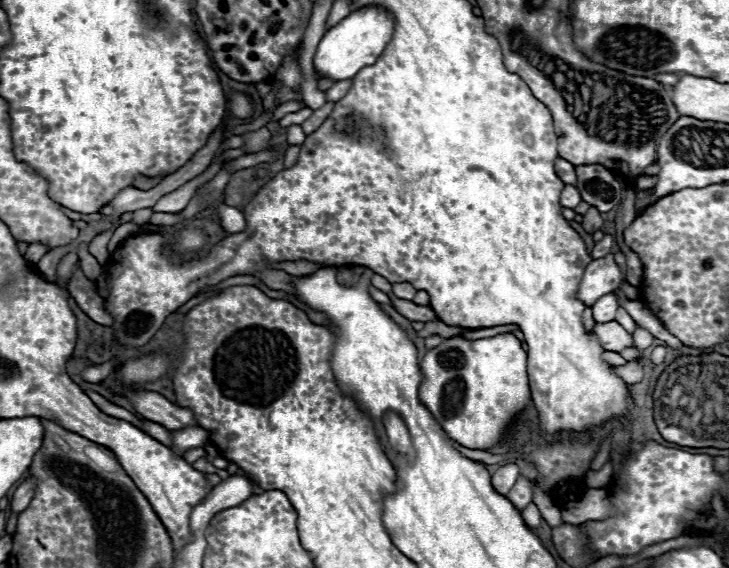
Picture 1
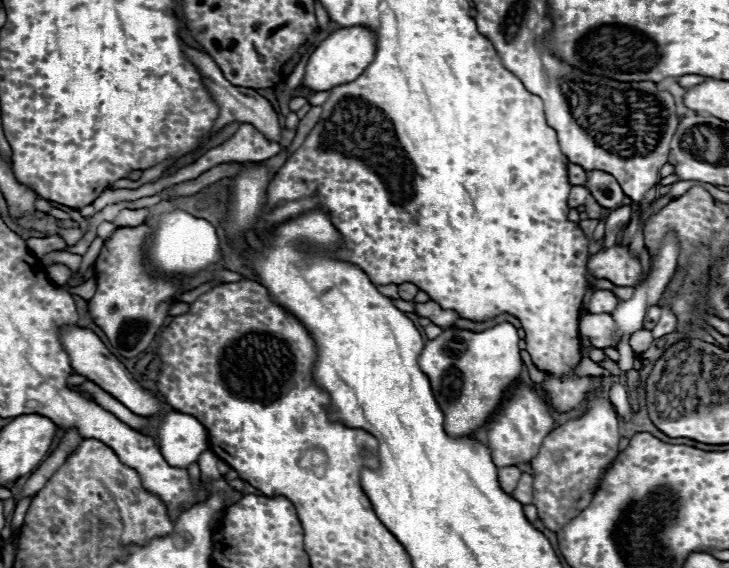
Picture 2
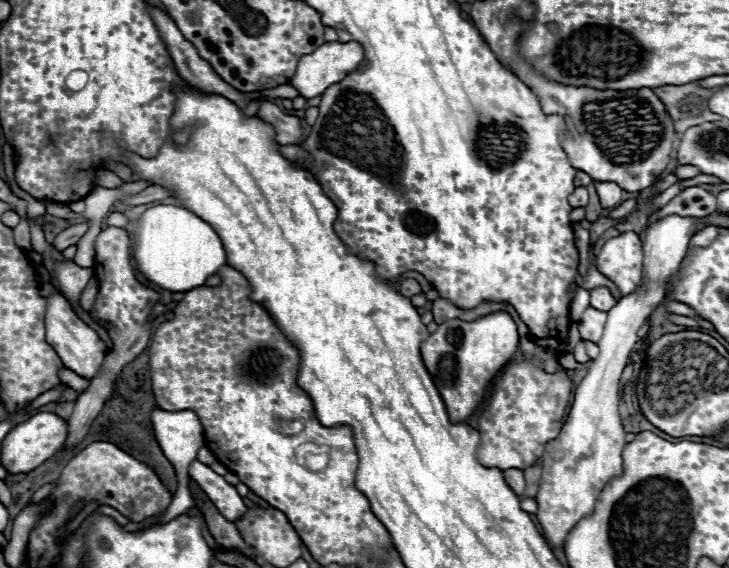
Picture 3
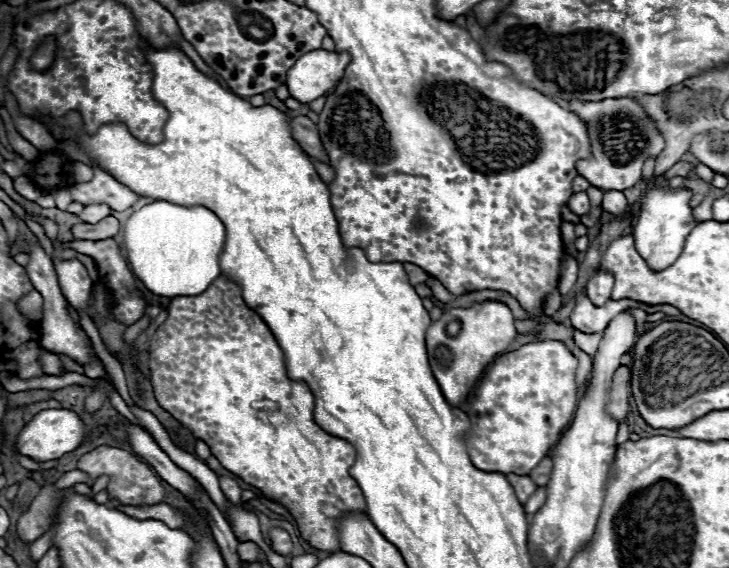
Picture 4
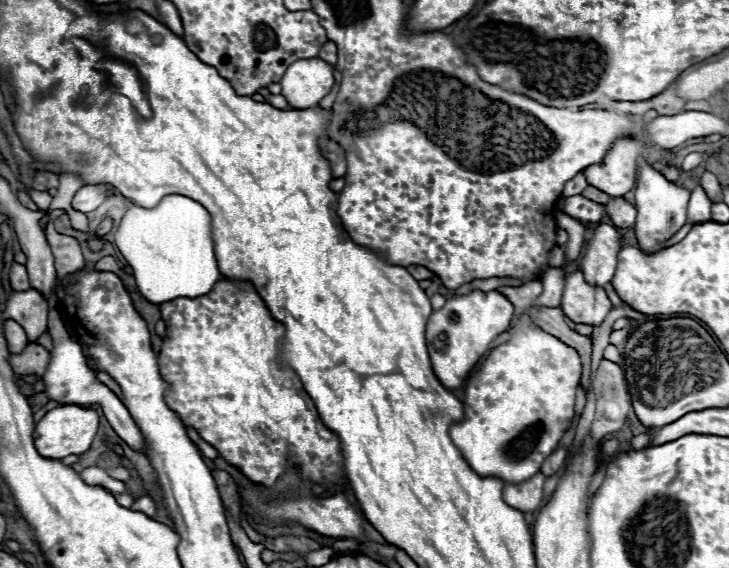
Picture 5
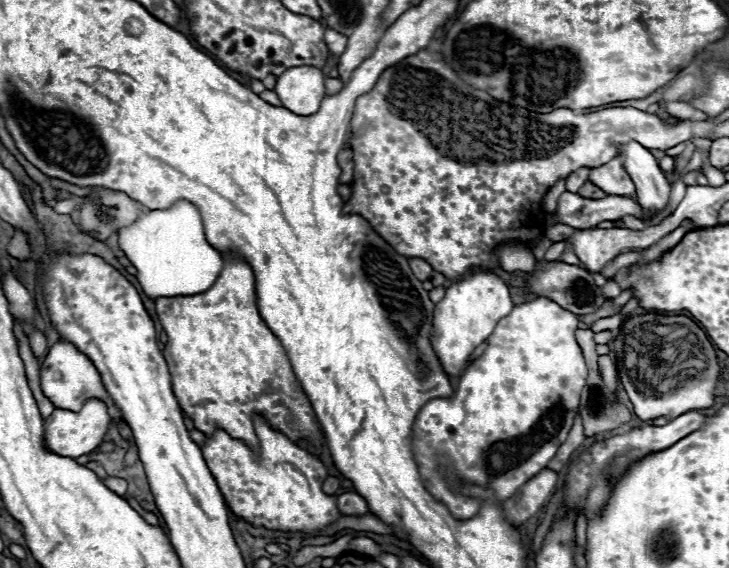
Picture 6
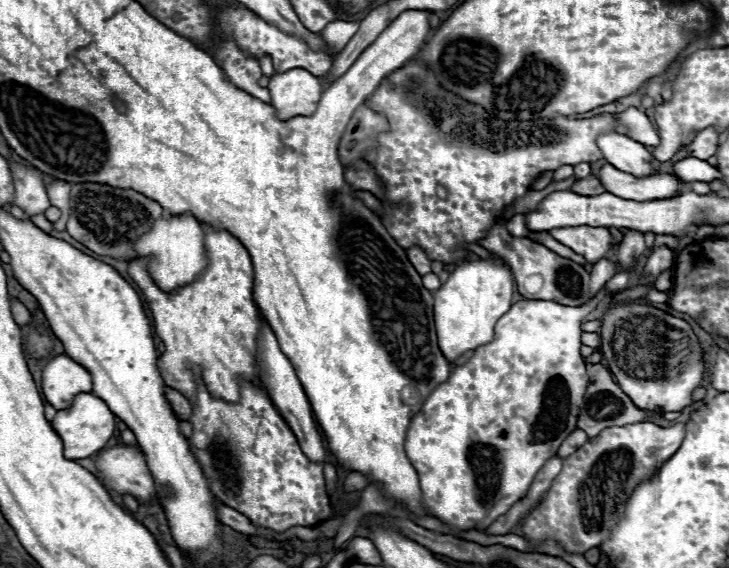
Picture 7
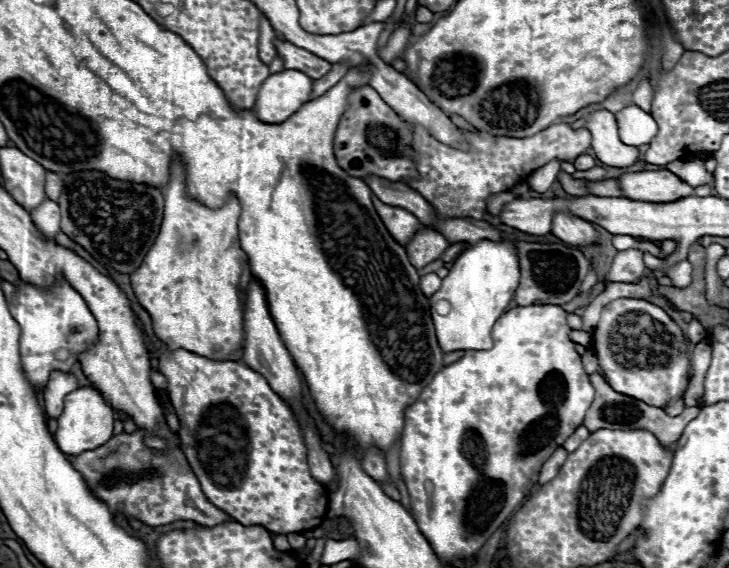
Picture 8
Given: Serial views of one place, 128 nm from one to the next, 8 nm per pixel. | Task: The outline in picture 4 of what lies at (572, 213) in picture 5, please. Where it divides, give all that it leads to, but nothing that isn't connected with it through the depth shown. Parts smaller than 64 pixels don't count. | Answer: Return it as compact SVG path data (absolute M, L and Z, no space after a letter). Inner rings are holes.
M578 192L578 194L572 194L570 200L568 200L568 208L578 214L578 216L584 216L590 212L590 204L588 204L588 196L586 192Z

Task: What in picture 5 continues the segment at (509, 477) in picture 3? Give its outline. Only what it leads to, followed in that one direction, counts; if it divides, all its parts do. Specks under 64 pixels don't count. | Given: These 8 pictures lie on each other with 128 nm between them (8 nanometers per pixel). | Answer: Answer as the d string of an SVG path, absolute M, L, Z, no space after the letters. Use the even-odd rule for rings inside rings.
M536 474L516 486L504 486L504 500L522 512L534 512L542 502L542 486L546 482L544 474Z

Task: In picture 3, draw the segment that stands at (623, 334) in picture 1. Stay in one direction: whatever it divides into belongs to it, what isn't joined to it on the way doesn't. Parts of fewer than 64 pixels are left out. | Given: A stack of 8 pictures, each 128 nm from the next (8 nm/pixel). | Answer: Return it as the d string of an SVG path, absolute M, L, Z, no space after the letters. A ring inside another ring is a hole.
M588 306L588 308L582 312L580 320L578 320L580 336L582 336L584 340L598 342L598 340L600 340L600 334L604 332L606 316L608 316L608 312L602 312L602 310L596 310L596 308Z

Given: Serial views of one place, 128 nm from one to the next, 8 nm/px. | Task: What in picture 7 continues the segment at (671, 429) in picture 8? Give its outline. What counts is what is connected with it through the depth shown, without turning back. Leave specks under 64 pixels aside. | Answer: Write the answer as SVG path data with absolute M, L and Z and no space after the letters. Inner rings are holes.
M588 364L588 374L590 374L590 384L588 384L588 390L586 390L584 408L580 410L578 428L584 430L590 438L594 438L596 434L600 434L604 428L610 428L610 426L626 426L626 424L646 422L652 416L660 416L660 412L640 410L638 406L634 406L634 402L618 388L618 384L612 380L610 372L604 366Z

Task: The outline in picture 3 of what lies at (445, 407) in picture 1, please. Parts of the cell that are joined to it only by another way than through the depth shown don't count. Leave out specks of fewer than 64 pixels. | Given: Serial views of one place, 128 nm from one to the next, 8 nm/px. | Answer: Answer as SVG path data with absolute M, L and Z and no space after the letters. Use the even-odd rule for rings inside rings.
M492 312L474 322L454 318L438 324L438 330L422 342L420 352L428 372L436 382L436 388L444 398L448 416L452 422L462 422L482 402L490 380L498 374L500 366L516 356L518 332L508 312Z

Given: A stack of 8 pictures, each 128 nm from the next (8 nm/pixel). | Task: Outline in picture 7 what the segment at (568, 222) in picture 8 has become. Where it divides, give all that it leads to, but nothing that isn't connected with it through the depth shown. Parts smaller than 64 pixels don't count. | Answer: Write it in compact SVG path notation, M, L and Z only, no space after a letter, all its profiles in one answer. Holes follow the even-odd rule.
M570 226L570 228L554 228L550 234L554 240L572 248L576 254L582 254L592 264L598 262L616 244L608 228Z

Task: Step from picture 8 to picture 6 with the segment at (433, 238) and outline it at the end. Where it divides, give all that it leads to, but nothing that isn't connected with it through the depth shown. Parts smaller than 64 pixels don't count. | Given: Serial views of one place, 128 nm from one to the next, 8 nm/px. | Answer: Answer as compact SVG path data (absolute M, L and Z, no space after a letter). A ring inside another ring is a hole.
M412 258L410 260L410 268L412 272L420 278L420 280L428 280L430 274L432 274L432 266L428 262L424 262L422 258Z

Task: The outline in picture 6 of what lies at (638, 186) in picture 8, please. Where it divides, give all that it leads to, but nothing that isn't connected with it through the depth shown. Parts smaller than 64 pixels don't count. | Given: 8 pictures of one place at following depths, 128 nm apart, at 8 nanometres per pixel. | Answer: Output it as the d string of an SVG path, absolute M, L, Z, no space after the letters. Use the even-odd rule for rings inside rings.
M616 156L604 166L590 168L590 182L602 188L606 194L618 194L618 196L634 196L634 184L626 170L622 168L624 158Z

